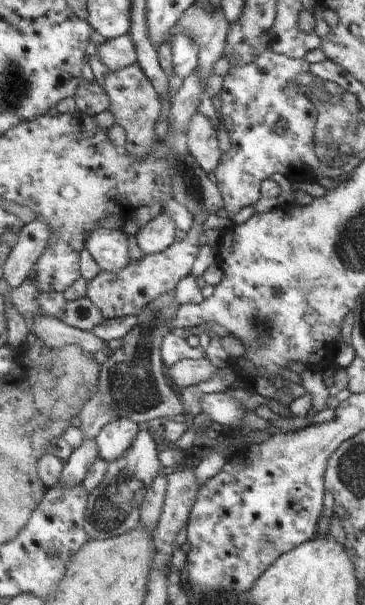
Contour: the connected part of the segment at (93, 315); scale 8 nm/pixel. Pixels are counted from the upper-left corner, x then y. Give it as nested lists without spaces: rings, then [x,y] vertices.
[[[84,298],[84,300],[76,300],[76,302],[66,302],[64,310],[60,314],[56,314],[56,320],[64,322],[76,330],[92,332],[92,328],[102,324],[106,318],[90,300]]]

